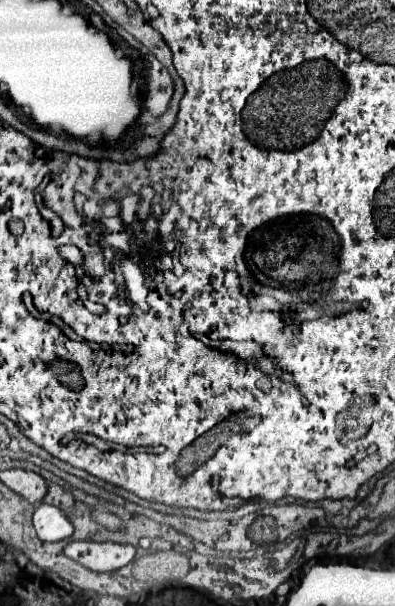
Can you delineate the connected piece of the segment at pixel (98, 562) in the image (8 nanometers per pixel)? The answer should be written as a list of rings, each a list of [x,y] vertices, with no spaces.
[[[68,542],[64,546],[64,556],[86,566],[94,572],[114,572],[136,556],[136,548],[130,544],[112,542]]]

